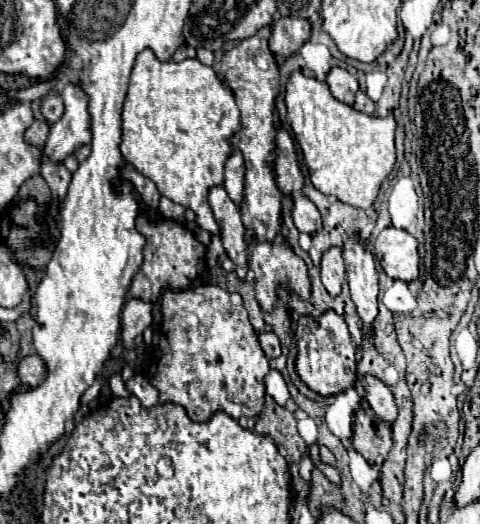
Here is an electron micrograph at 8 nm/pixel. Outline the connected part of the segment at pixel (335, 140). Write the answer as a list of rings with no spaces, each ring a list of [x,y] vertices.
[[[293,71],[285,93],[287,121],[301,147],[309,179],[323,195],[333,195],[353,207],[371,207],[381,183],[395,165],[395,119],[369,117],[337,101],[327,83]]]

